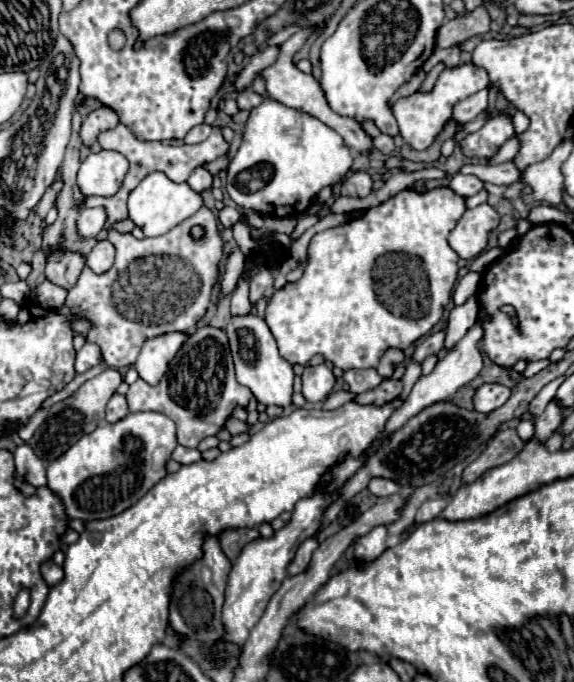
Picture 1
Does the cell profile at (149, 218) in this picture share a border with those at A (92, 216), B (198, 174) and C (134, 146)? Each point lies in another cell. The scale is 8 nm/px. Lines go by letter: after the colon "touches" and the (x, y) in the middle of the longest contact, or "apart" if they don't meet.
A: apart
B: touches (192, 188)
C: touches (145, 177)

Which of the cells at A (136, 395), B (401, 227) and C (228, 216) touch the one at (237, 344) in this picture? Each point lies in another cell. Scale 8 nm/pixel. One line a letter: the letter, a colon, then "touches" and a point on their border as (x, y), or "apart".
A: touches (233, 365)
B: touches (276, 342)
C: apart

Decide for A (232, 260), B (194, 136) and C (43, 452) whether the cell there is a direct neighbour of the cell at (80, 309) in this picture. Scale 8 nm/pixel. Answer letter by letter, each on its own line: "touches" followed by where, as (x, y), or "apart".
A: touches (218, 278)
B: apart
C: touches (115, 368)

